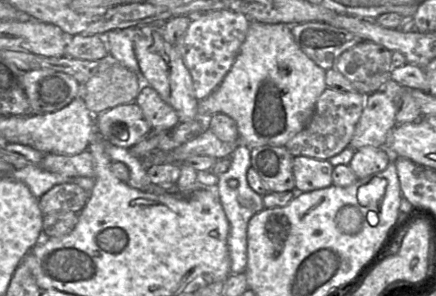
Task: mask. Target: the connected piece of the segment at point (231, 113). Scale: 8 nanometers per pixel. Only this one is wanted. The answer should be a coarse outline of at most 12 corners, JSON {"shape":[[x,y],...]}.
{"shape":[[250,21],[198,118],[285,146],[328,88],[292,26]]}

